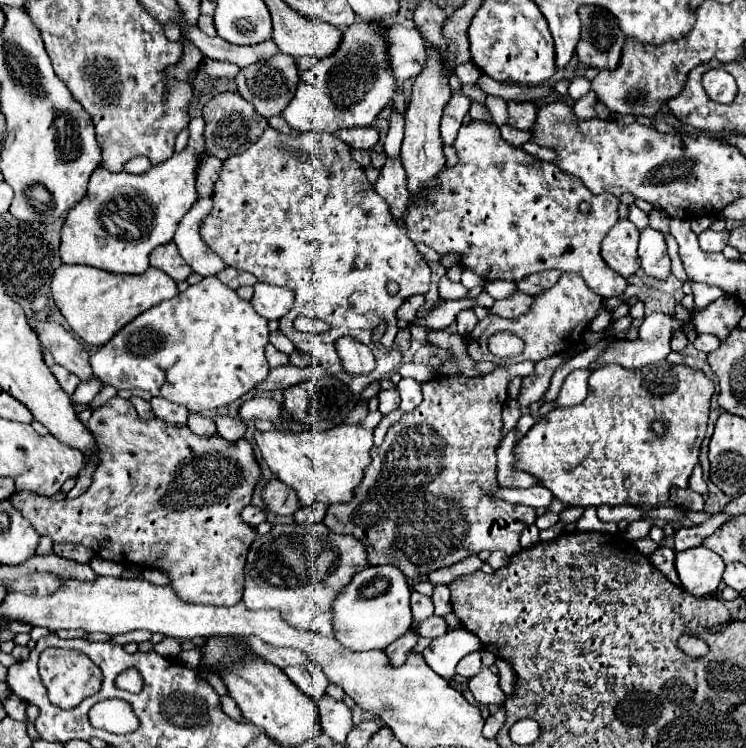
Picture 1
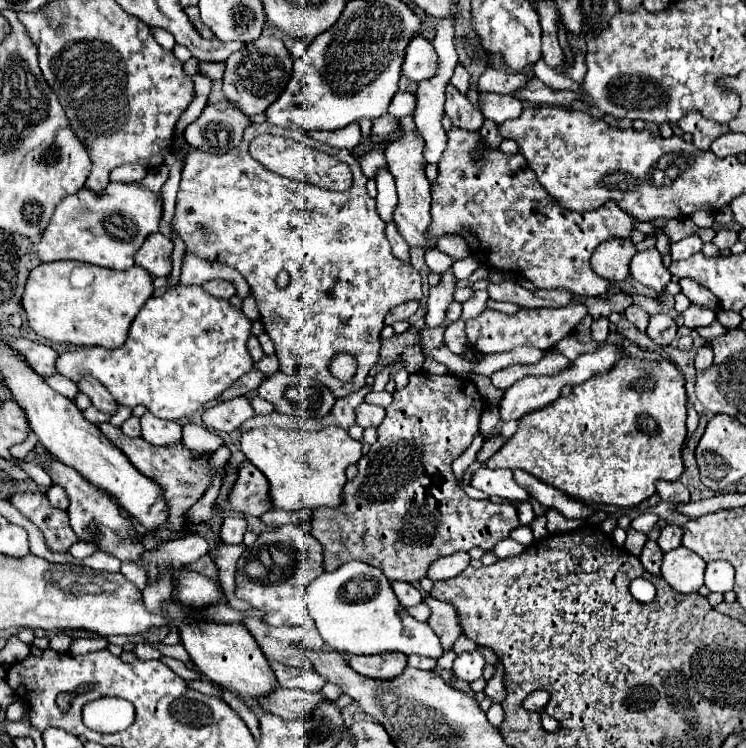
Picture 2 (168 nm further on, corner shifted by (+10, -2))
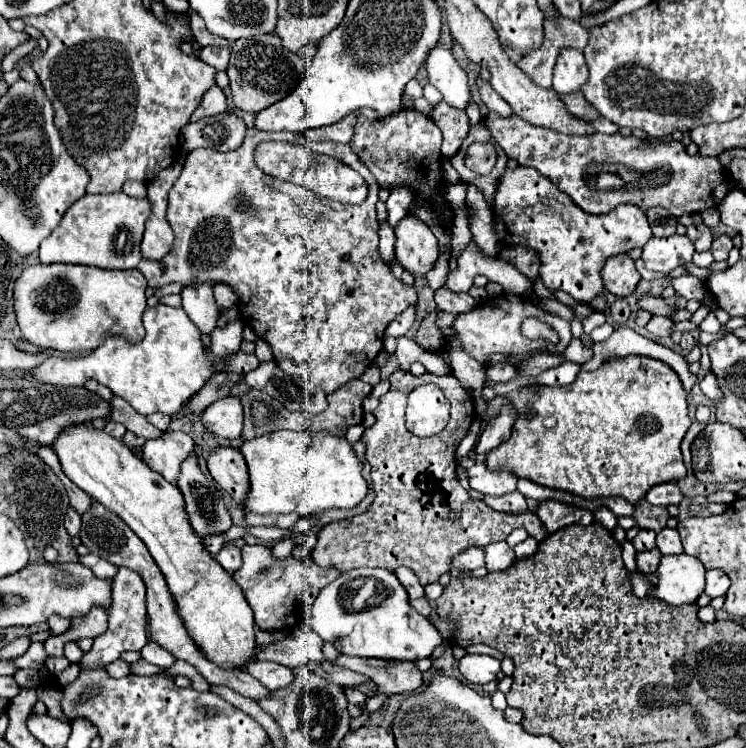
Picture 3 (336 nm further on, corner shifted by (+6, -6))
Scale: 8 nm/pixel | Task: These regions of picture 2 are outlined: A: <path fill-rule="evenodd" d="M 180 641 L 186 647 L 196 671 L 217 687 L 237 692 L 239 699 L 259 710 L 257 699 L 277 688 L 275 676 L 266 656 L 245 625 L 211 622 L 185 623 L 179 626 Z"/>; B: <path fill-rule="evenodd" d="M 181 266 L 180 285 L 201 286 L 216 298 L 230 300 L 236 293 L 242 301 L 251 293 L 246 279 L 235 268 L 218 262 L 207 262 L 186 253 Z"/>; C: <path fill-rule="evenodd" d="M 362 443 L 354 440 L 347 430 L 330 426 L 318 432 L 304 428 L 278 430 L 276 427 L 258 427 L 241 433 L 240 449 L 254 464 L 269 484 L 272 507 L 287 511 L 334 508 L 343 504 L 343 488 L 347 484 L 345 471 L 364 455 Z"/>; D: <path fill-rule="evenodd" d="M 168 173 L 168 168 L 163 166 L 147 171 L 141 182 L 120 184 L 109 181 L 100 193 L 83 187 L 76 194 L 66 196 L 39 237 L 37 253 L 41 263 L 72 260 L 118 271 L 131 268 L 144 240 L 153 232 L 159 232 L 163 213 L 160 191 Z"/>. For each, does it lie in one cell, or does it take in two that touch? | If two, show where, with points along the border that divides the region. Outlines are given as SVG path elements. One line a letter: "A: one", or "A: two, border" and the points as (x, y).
A: one
B: two, border (201, 286), (210, 279), (224, 279), (234, 286), (235, 292)
C: one
D: one

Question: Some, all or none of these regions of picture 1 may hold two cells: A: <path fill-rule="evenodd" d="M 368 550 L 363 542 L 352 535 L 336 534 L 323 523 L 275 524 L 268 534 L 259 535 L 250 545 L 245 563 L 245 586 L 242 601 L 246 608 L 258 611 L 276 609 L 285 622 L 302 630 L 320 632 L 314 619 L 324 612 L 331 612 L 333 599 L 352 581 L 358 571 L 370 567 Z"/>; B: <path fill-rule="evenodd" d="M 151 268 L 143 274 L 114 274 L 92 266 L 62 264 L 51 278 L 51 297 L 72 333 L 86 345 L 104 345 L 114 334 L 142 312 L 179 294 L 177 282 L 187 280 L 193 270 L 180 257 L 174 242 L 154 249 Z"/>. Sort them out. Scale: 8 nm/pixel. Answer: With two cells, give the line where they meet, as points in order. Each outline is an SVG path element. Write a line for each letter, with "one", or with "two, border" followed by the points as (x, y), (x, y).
A: one
B: two, border (151, 267), (157, 267), (176, 282)

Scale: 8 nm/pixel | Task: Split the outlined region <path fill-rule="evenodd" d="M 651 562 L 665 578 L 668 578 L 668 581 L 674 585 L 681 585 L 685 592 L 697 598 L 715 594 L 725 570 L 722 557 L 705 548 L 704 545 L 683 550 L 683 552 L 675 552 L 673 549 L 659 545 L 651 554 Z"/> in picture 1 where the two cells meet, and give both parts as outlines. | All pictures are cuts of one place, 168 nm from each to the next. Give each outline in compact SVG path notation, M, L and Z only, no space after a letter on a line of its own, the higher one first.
M658 546L651 554L652 565L664 574L674 585L681 585L678 571L675 568L675 551L665 546Z
M701 545L675 552L675 568L681 588L691 596L702 598L716 593L725 564L720 555Z

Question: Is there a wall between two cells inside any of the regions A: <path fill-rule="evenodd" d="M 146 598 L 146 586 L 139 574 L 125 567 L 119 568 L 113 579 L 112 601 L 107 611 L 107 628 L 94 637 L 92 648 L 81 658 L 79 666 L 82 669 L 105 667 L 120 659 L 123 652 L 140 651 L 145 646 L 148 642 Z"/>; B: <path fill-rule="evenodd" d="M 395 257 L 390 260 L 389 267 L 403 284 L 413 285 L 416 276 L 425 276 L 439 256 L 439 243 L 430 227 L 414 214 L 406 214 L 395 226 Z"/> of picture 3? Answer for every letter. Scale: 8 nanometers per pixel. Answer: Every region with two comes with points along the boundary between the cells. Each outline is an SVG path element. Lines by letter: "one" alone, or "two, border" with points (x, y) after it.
A: one
B: two, border (395, 256), (404, 266), (415, 276)

